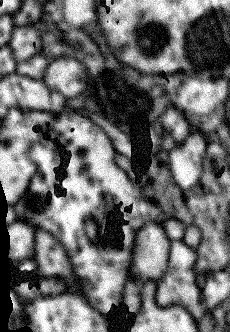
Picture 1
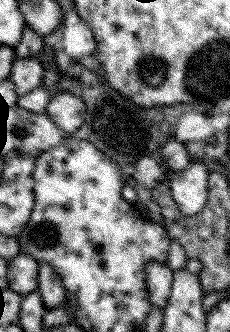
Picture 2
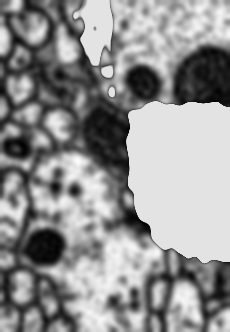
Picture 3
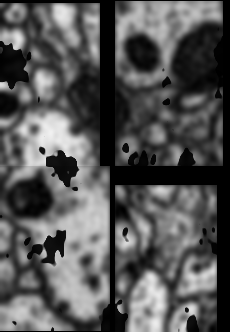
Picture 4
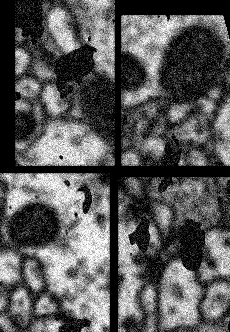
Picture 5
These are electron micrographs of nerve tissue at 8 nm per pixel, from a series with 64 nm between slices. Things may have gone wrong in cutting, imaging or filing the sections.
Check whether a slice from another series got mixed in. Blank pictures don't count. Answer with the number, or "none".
none

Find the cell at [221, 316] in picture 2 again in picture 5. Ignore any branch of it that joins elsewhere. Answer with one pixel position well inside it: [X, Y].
[219, 297]

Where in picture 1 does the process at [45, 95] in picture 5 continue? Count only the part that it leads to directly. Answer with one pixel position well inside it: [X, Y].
[67, 76]

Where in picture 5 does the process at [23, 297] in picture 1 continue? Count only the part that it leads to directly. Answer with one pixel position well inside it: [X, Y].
[21, 304]

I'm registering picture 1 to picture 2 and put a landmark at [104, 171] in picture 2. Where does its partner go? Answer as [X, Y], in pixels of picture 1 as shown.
[103, 140]

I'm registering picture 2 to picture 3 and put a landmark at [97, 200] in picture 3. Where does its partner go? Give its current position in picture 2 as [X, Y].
[102, 189]

